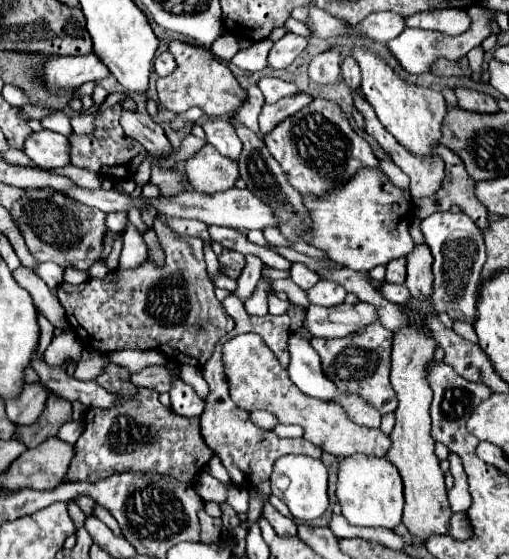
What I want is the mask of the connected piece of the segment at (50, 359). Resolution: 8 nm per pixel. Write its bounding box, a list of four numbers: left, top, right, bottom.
[45,331,83,367]

